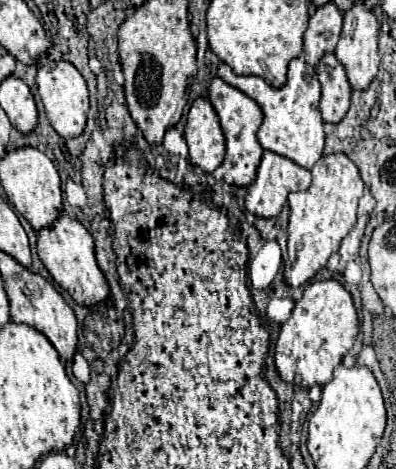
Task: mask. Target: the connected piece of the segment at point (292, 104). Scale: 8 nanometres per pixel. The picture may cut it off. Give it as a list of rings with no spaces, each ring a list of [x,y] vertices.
[[[301,56],[293,58],[289,62],[287,82],[281,88],[267,86],[267,82],[259,76],[237,76],[225,62],[219,64],[217,76],[223,78],[227,84],[235,86],[237,90],[245,92],[249,98],[253,98],[261,106],[265,118],[257,132],[257,138],[265,150],[281,154],[307,170],[313,168],[313,164],[323,156],[325,132],[323,132],[323,118],[319,112],[321,84],[319,84],[317,72],[311,64],[307,64]]]

